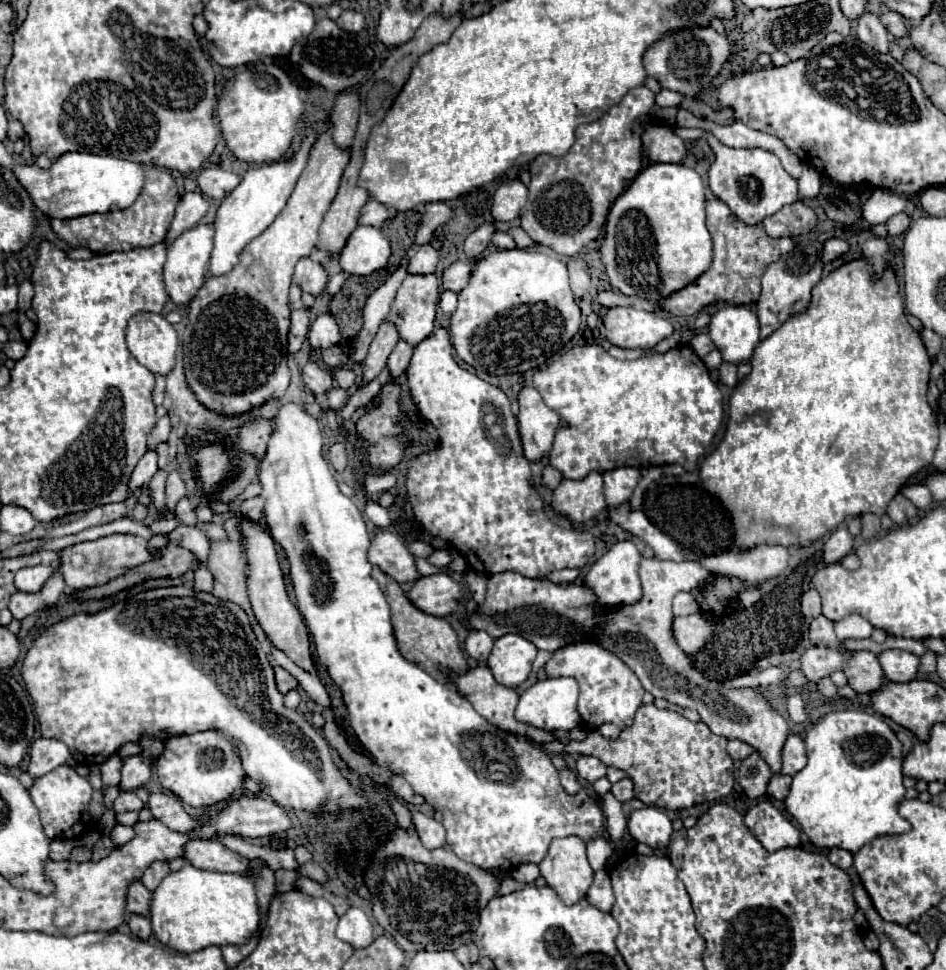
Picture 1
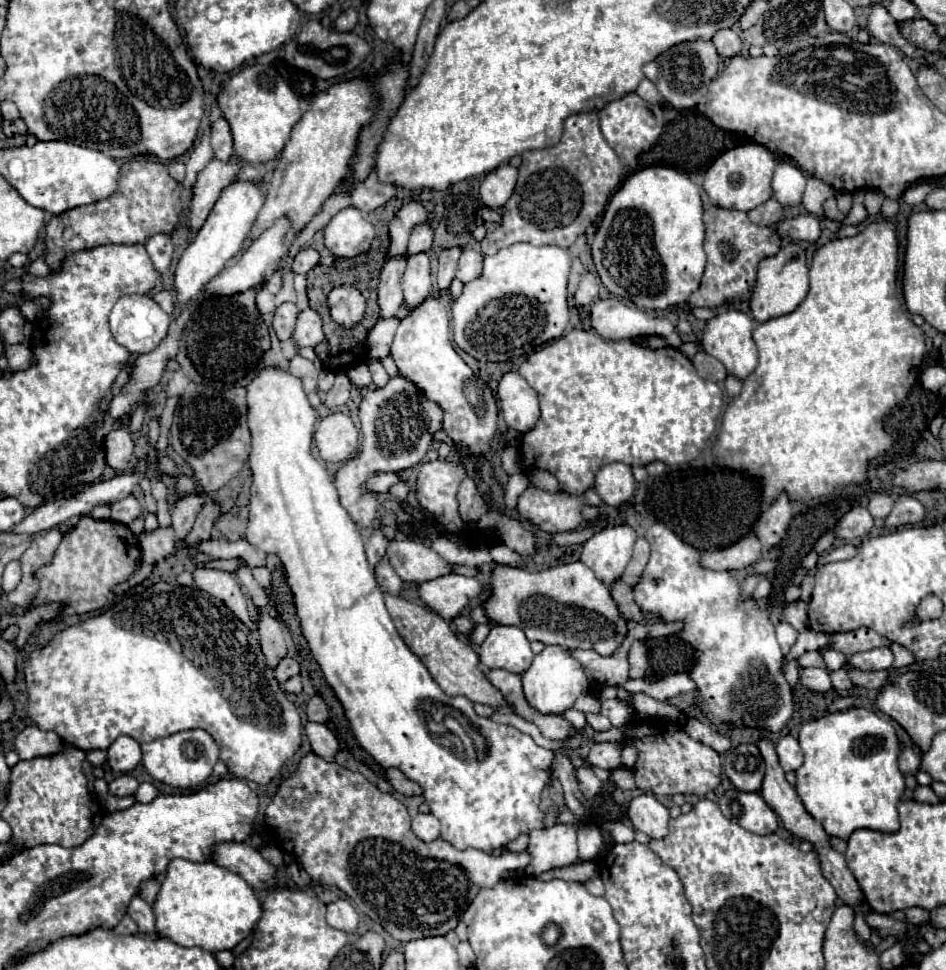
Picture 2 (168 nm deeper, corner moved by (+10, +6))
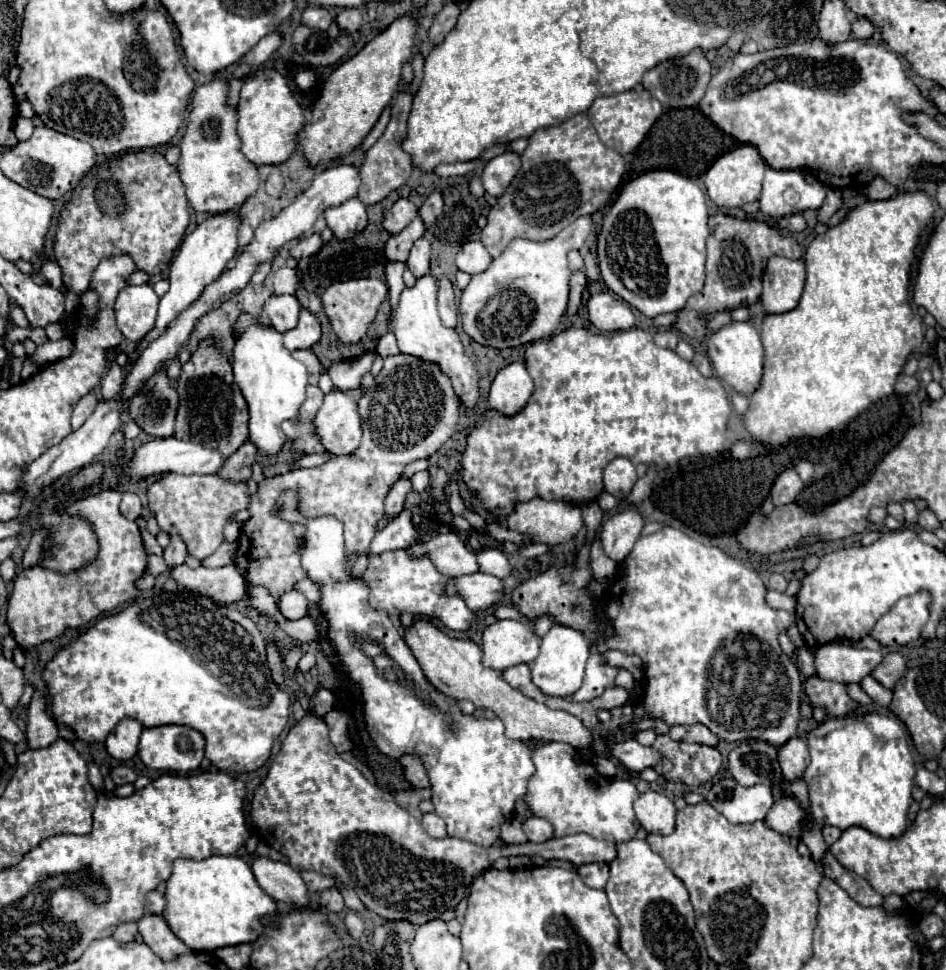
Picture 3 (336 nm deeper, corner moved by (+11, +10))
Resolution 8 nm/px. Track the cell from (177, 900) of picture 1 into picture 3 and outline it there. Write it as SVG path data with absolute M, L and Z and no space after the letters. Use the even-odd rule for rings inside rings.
M209 856L205 860L179 858L167 880L167 906L163 912L169 928L191 950L213 952L223 946L255 942L263 932L263 916L277 914L277 902L263 892L251 864L241 856Z

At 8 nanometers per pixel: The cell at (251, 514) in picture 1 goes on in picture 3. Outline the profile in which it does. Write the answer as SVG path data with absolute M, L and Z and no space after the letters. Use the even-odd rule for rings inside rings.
M173 536L173 538L171 538L171 544L169 544L169 546L165 548L165 552L163 552L165 564L167 564L169 568L173 568L173 566L183 564L185 558L187 558L187 548L185 548L185 544L181 542L181 538Z

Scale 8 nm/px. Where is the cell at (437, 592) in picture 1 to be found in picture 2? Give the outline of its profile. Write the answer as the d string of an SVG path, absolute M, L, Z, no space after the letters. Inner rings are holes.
M458 574L438 576L418 586L422 602L446 620L456 618L464 610L464 606L468 606L468 602L480 594L480 590L482 588L476 578Z

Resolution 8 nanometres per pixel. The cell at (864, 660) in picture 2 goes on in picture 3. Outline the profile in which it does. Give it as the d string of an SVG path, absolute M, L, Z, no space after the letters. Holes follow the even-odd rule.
M825 644L815 650L815 676L835 682L861 682L883 660L881 652L845 644Z

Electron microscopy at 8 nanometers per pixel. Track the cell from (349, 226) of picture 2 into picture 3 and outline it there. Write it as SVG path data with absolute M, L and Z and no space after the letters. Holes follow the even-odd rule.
M351 198L339 206L327 208L325 220L337 238L349 240L367 226L365 204L359 198Z

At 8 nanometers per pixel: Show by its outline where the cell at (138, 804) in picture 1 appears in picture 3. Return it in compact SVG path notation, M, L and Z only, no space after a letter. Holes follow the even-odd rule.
M117 766L111 770L111 778L117 786L123 786L123 784L129 784L129 782L135 782L137 780L137 774L129 768L129 766Z

